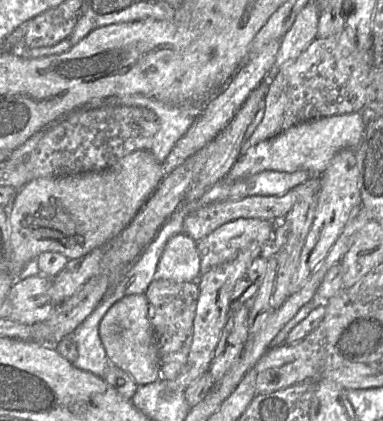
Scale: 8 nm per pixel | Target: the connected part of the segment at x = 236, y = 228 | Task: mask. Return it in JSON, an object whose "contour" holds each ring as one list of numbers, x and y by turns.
{"contour":[[238,218,220,225,204,238,197,241,200,276,207,273,214,266,230,261,239,251,246,248,253,241,257,241,260,245,269,244,275,228,276,222,260,218]]}

